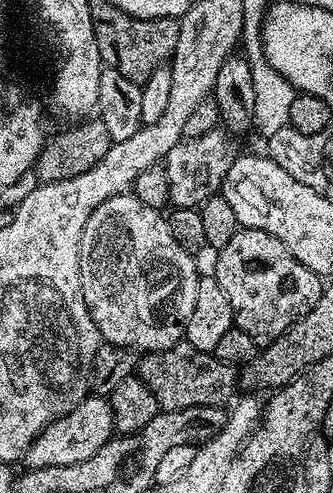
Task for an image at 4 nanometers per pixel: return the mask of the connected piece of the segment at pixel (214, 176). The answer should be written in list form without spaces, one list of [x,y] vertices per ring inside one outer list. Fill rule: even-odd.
[[[220,127],[202,131],[197,138],[183,138],[165,156],[163,161],[167,170],[167,186],[169,187],[169,204],[173,208],[200,209],[207,198],[218,195],[221,183],[234,160],[239,155],[237,144],[228,131]],[[221,131],[221,132],[220,132]],[[229,135],[229,136],[228,136]]]

